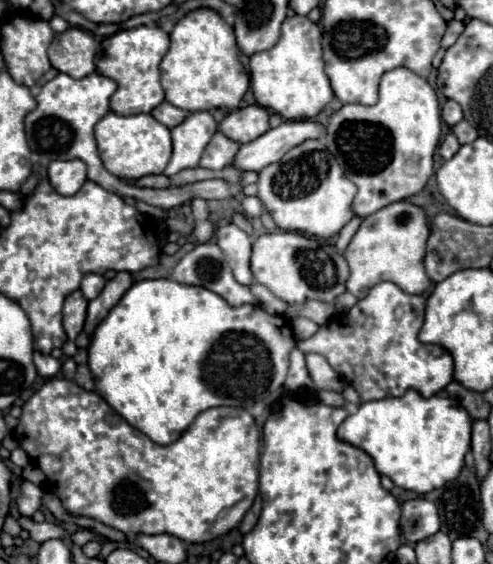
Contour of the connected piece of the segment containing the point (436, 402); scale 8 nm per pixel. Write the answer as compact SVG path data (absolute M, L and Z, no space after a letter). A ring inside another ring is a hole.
M408 390L400 398L384 398L362 404L356 414L350 414L340 424L338 438L368 452L376 464L376 470L388 476L396 486L418 494L426 494L436 488L442 488L446 482L456 480L456 476L464 466L464 456L470 450L470 430L472 430L470 414L462 406L458 406L452 398L440 394L424 398L416 390Z

